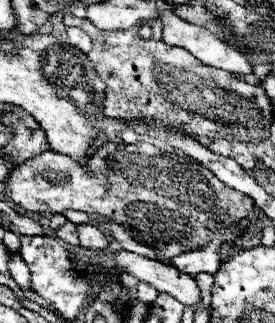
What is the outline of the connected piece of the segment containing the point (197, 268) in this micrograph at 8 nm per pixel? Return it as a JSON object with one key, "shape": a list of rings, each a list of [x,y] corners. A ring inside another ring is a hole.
{"shape":[[[239,222],[235,228],[227,230],[227,232],[211,232],[211,244],[209,246],[203,246],[203,248],[197,248],[197,250],[191,250],[191,252],[183,252],[181,256],[177,256],[173,260],[173,266],[183,272],[183,274],[189,274],[189,276],[197,276],[201,272],[207,272],[207,274],[215,274],[221,266],[221,258],[217,254],[219,246],[227,240],[235,240],[237,238],[237,232],[241,228],[247,228],[247,222]]]}

